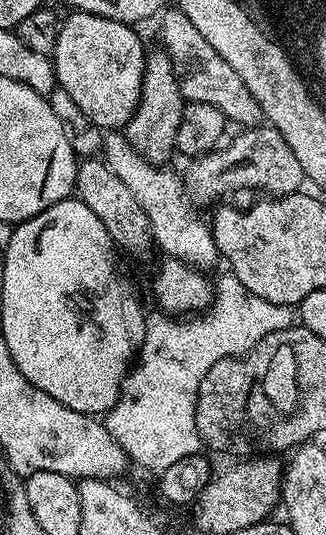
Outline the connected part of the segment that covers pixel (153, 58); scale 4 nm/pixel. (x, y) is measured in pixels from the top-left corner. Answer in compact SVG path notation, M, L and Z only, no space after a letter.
M163 48L149 52L144 58L144 78L142 79L142 95L138 99L138 107L134 115L124 125L124 137L134 148L153 163L168 163L176 153L178 139L178 123L182 123L182 111L186 102L178 87L178 79L174 75L173 64L164 54Z

